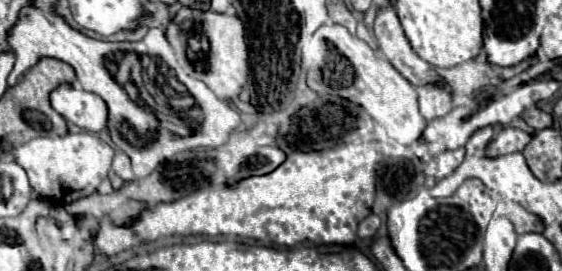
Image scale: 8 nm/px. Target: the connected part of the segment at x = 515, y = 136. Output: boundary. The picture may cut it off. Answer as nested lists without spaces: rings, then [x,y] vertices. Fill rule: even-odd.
[[[503,128],[499,132],[499,136],[491,140],[487,154],[489,156],[501,156],[501,154],[509,154],[509,152],[515,152],[515,150],[521,152],[527,146],[529,138],[531,136],[523,130],[519,130],[519,128]],[[491,150],[495,150],[495,152],[491,152]]]

